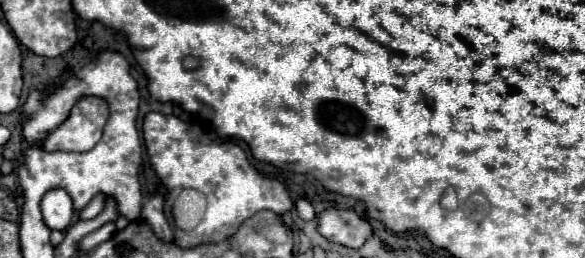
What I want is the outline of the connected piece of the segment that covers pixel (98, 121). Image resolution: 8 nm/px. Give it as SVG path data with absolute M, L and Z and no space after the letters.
M83 97L71 111L69 119L57 127L47 139L47 151L89 151L103 135L109 109L105 99Z

